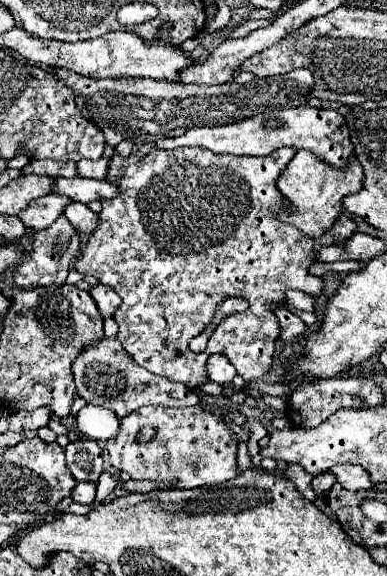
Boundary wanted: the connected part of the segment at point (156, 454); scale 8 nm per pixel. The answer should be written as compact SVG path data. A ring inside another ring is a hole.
M141 407L121 419L121 433L115 439L109 439L105 449L109 463L115 469L129 473L131 479L169 483L175 489L217 485L241 475L241 469L237 467L237 435L215 411L203 407ZM143 425L155 427L157 437L139 447L135 435Z

